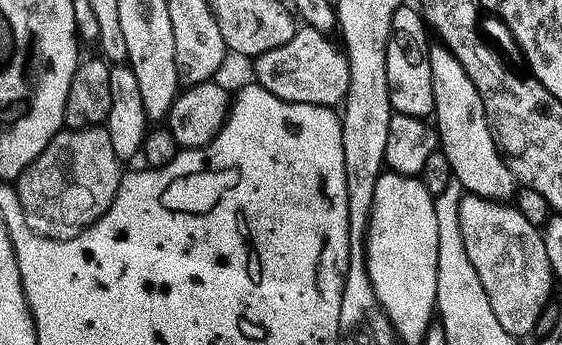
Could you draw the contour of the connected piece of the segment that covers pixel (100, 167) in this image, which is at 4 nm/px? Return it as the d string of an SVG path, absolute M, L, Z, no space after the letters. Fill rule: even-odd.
M107 127L60 132L20 175L18 191L24 221L36 236L47 240L77 240L83 232L93 228L116 201L122 179L120 168L122 161L114 154L114 142L110 142Z

